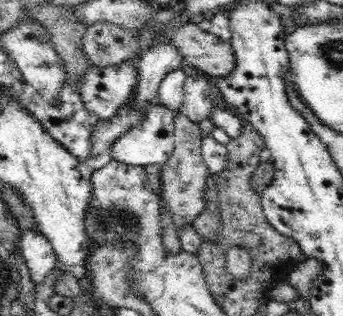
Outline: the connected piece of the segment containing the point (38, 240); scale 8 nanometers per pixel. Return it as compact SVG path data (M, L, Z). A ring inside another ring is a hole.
M23 230L19 247L28 266L31 281L35 285L41 283L56 265L57 254L49 240L37 230Z

